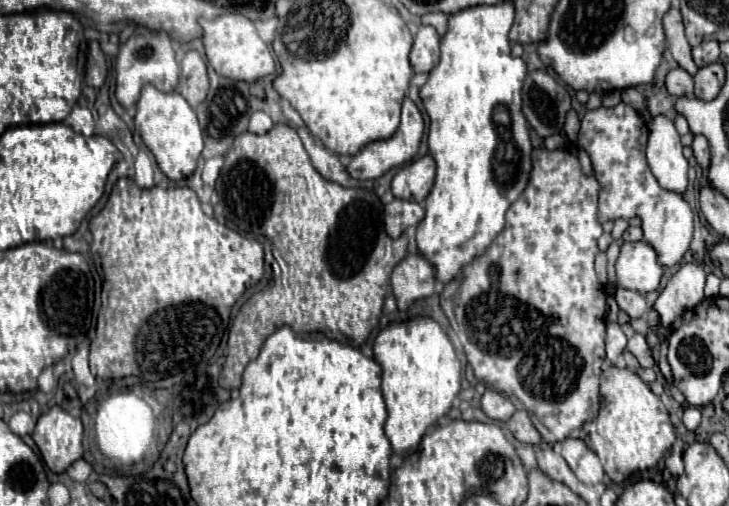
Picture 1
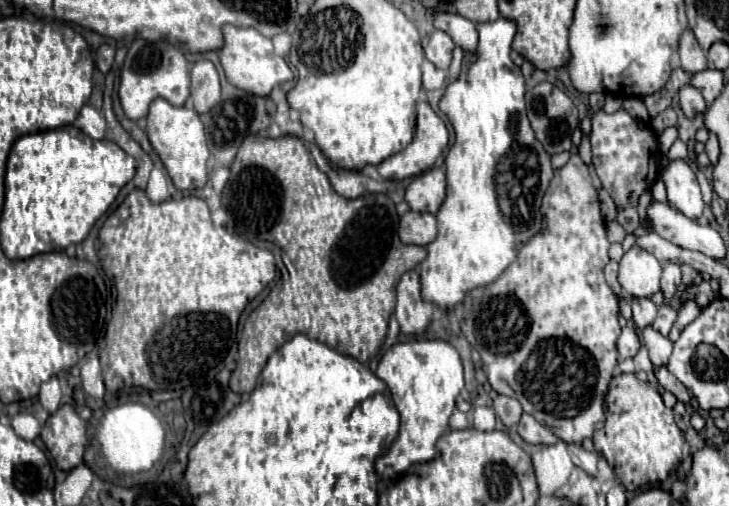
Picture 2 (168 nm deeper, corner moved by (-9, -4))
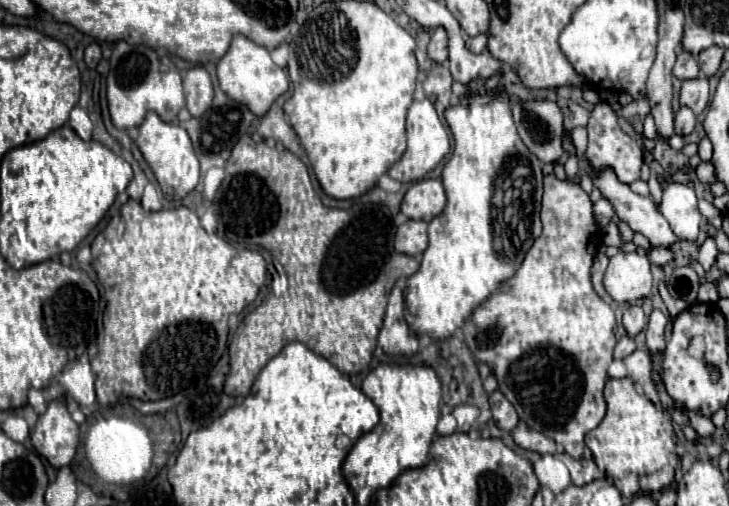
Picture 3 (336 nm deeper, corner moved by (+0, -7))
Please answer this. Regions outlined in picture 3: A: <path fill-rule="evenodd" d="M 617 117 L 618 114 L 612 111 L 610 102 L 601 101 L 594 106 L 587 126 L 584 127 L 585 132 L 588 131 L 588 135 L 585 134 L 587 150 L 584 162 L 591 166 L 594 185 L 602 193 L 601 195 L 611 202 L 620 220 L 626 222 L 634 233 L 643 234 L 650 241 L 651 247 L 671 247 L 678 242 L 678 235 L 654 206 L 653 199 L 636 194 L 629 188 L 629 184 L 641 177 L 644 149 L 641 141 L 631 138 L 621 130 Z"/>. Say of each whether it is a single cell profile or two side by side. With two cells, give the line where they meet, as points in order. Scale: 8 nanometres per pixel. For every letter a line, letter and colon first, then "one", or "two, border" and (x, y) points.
A: two, border (593, 177), (608, 169), (619, 181), (628, 185)

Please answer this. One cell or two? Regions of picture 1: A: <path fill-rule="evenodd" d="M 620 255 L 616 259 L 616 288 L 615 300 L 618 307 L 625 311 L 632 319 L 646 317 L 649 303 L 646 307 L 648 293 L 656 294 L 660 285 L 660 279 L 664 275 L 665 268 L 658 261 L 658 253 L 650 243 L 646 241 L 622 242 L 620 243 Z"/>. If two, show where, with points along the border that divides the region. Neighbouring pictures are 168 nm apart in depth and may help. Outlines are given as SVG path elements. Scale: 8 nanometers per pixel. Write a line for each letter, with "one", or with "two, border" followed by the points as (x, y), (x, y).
A: two, border (617, 287), (621, 286), (635, 290), (646, 297)

